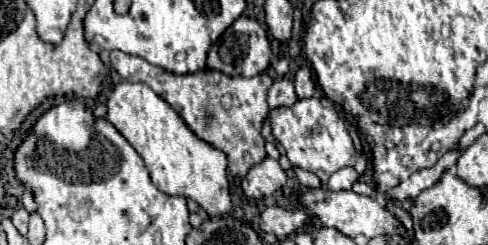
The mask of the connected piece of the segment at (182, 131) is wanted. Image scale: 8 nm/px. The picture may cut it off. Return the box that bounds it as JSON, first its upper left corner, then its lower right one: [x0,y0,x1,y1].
[107,81,233,217]

